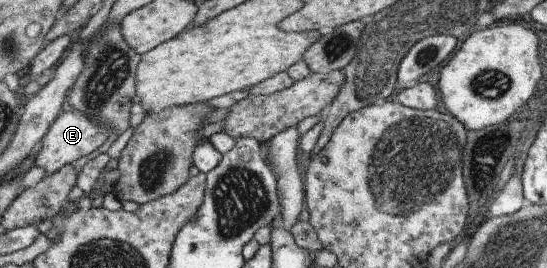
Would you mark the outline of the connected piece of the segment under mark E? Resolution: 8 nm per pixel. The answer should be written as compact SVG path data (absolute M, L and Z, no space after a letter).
M69 109L61 113L51 124L48 133L43 136L42 147L35 153L33 166L43 168L44 175L49 177L57 173L64 165L69 165L81 157L92 153L96 146L103 143L109 137L109 127L93 123L83 113Z

